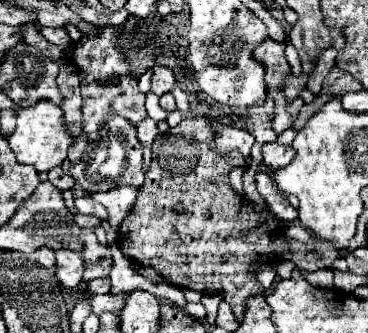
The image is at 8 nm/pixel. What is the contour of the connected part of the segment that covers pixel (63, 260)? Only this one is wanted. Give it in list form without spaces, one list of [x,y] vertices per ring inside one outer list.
[[[56,250],[56,278],[64,288],[76,288],[82,282],[82,256],[70,250]]]

